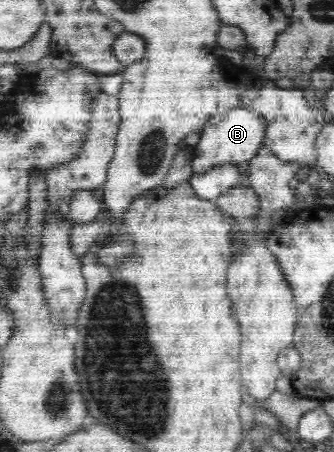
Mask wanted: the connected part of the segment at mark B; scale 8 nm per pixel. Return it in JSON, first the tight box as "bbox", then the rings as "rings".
{"bbox":[192,108,266,175],"rings":[[[248,108],[228,109],[211,115],[202,128],[200,139],[195,145],[194,157],[192,158],[193,175],[202,175],[210,167],[218,165],[239,165],[252,159],[257,151],[261,149],[266,126],[262,116],[248,111]]]}

